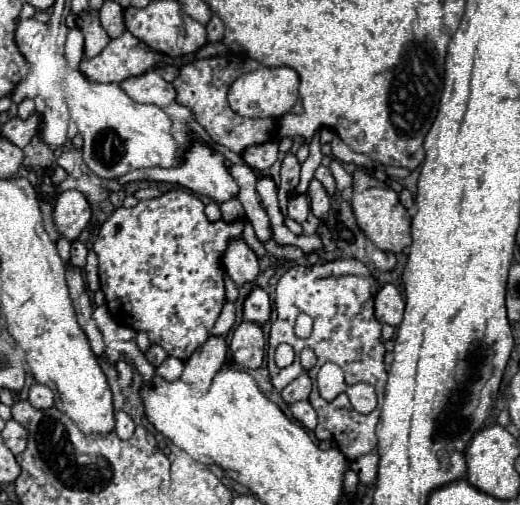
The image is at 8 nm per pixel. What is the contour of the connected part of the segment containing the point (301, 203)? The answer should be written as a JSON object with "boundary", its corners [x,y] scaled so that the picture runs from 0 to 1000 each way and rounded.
{"boundary":[[[587,388],[556,392],[556,428],[567,440],[587,440],[590,424],[594,424],[594,404],[590,404],[590,392]]]}

